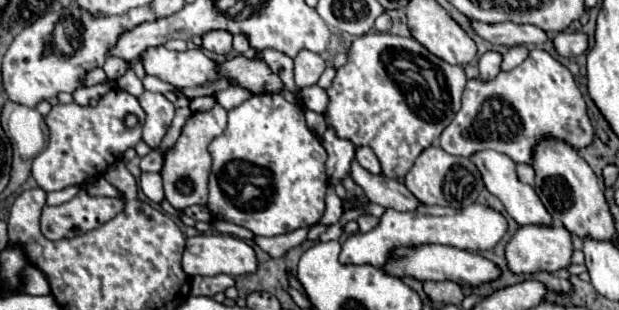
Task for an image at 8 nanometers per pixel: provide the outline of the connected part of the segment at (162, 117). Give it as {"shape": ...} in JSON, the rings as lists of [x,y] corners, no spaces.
{"shape":[[[143,92],[139,102],[147,114],[143,124],[143,140],[149,148],[159,148],[171,120],[175,114],[175,106],[159,92]]]}

